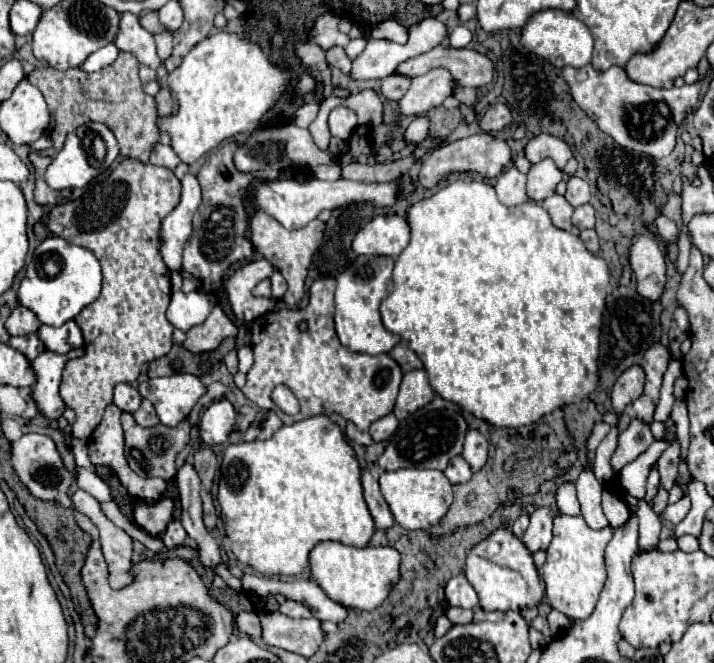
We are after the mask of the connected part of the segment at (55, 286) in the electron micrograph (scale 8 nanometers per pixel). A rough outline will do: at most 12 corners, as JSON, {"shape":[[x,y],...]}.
{"shape":[[59,236],[17,290],[41,324],[73,320],[101,292],[93,252]]}

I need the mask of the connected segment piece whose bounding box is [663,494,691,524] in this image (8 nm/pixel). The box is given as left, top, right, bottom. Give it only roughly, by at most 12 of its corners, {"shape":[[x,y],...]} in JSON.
{"shape":[[685,494],[677,504],[669,504],[663,518],[673,524],[687,516],[691,502]]}

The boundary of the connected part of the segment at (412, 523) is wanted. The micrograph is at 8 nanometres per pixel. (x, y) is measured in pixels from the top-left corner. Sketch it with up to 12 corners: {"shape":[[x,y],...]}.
{"shape":[[439,470],[381,472],[381,494],[405,530],[427,530],[453,492]]}

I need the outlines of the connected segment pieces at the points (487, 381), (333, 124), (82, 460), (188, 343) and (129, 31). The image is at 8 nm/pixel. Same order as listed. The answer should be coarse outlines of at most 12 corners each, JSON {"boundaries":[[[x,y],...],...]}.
{"boundaries":[[[533,200],[409,208],[383,326],[497,428],[599,384],[609,268]],[[345,106],[329,114],[329,132],[347,140],[359,126],[357,114]],[[73,440],[77,466],[89,468],[91,462],[83,450],[83,440]],[[215,304],[207,320],[185,332],[183,346],[197,354],[215,350],[237,326]],[[123,14],[115,46],[149,68],[161,64],[153,34]]]}

